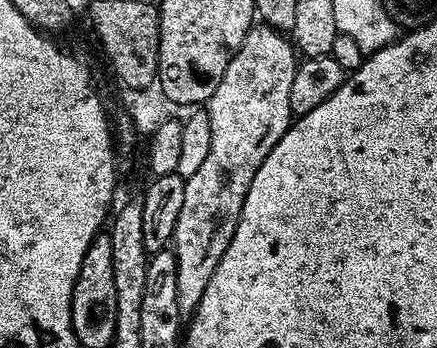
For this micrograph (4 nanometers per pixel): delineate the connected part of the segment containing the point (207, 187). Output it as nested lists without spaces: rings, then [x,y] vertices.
[[[260,22],[251,28],[242,42],[242,46],[234,54],[230,66],[226,66],[226,74],[222,74],[222,82],[218,82],[218,90],[208,99],[206,111],[210,118],[210,154],[206,154],[206,162],[192,176],[184,181],[186,199],[182,201],[182,214],[178,214],[178,226],[174,226],[171,251],[176,254],[176,277],[178,278],[178,310],[181,317],[191,317],[196,311],[198,302],[202,302],[202,294],[206,294],[206,286],[218,266],[222,262],[222,254],[226,254],[226,246],[230,246],[230,238],[234,238],[234,230],[238,226],[238,218],[242,214],[242,202],[246,202],[246,194],[250,190],[250,182],[254,182],[254,174],[258,174],[258,166],[266,162],[266,154],[274,150],[278,138],[286,134],[288,125],[294,117],[290,110],[290,85],[294,83],[294,74],[298,63],[298,53],[285,33],[269,28]]]

